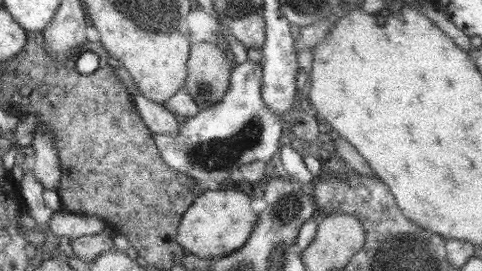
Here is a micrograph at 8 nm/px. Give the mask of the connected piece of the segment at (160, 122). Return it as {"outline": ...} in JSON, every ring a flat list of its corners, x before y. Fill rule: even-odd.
{"outline":[[139,90,135,96,135,103,140,111,146,125,155,134,170,134,178,136,180,134,180,121,176,119,176,114,166,107,165,104,153,102]]}

